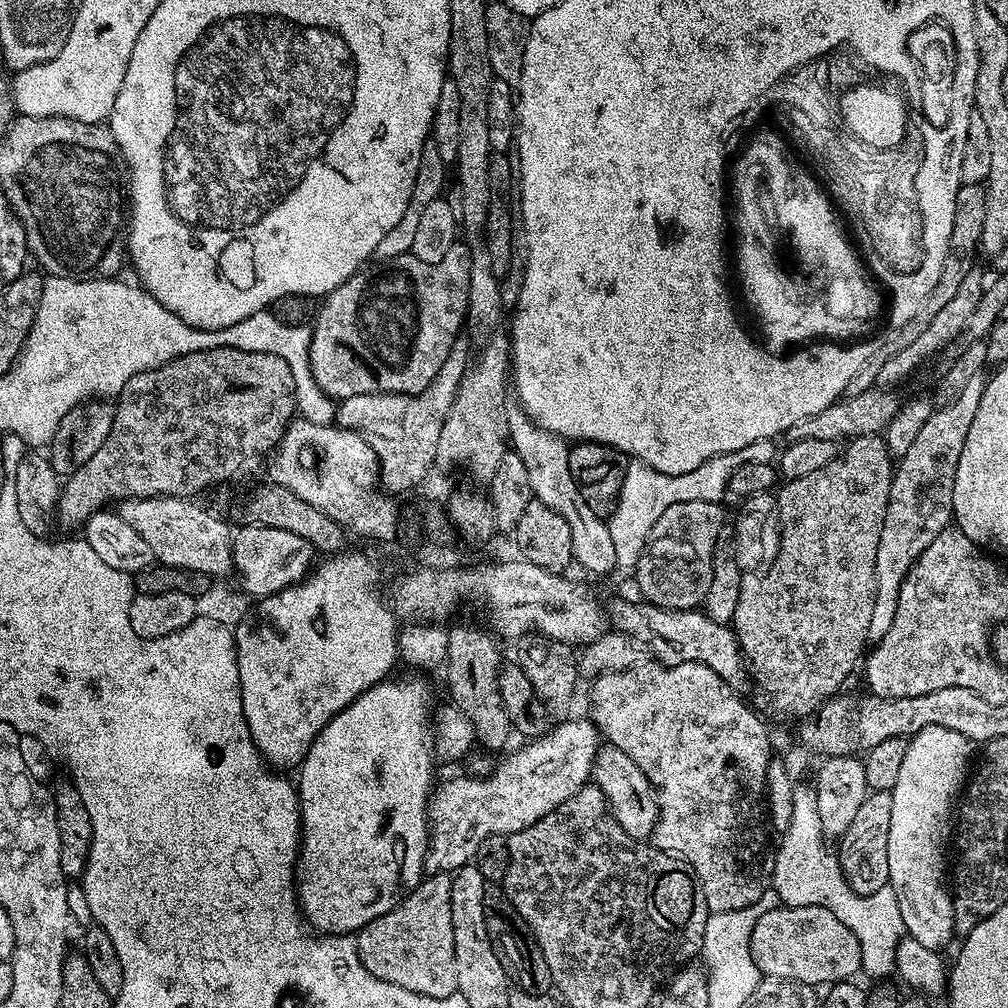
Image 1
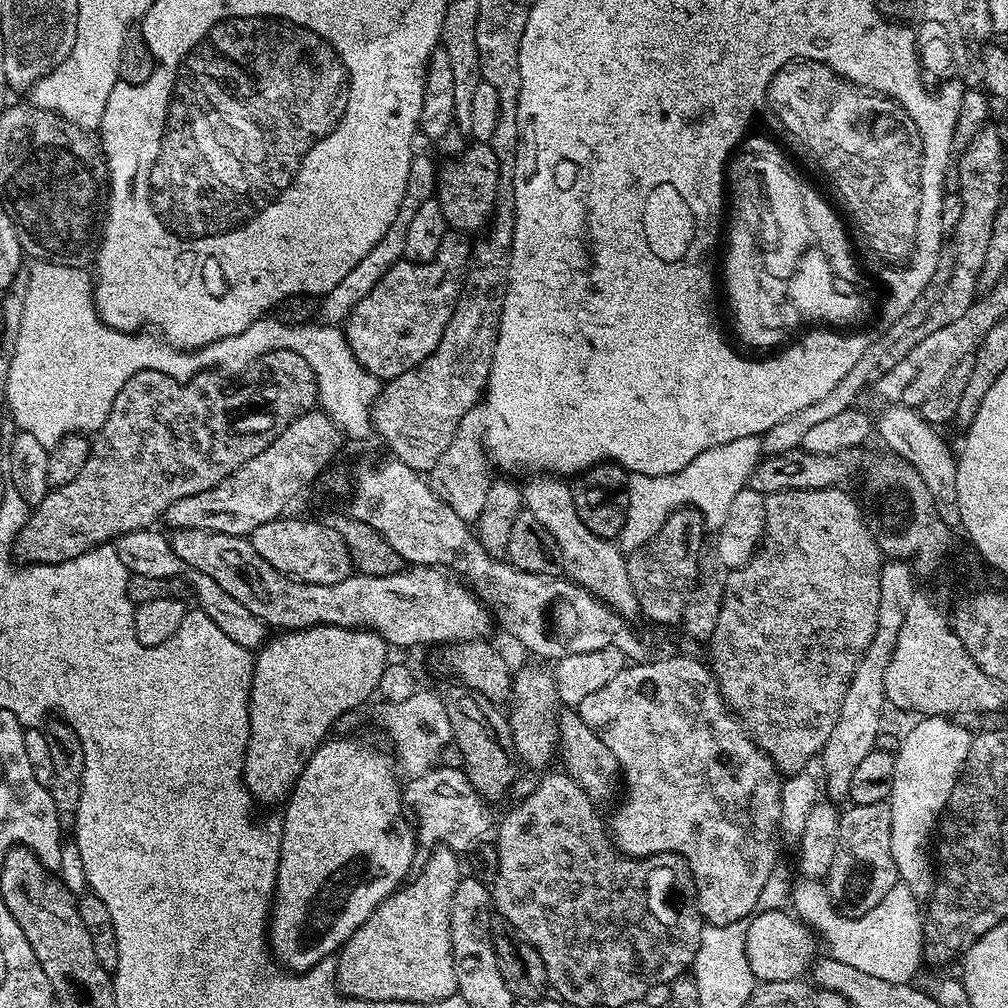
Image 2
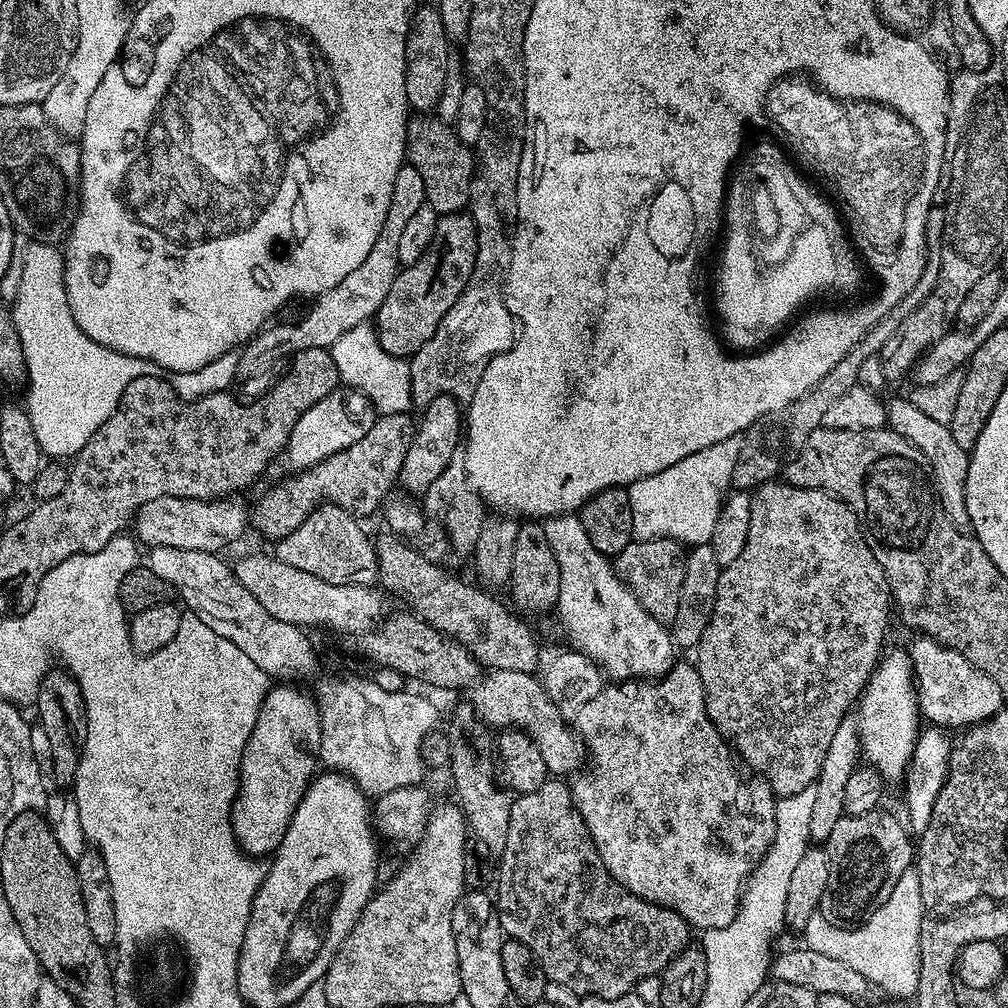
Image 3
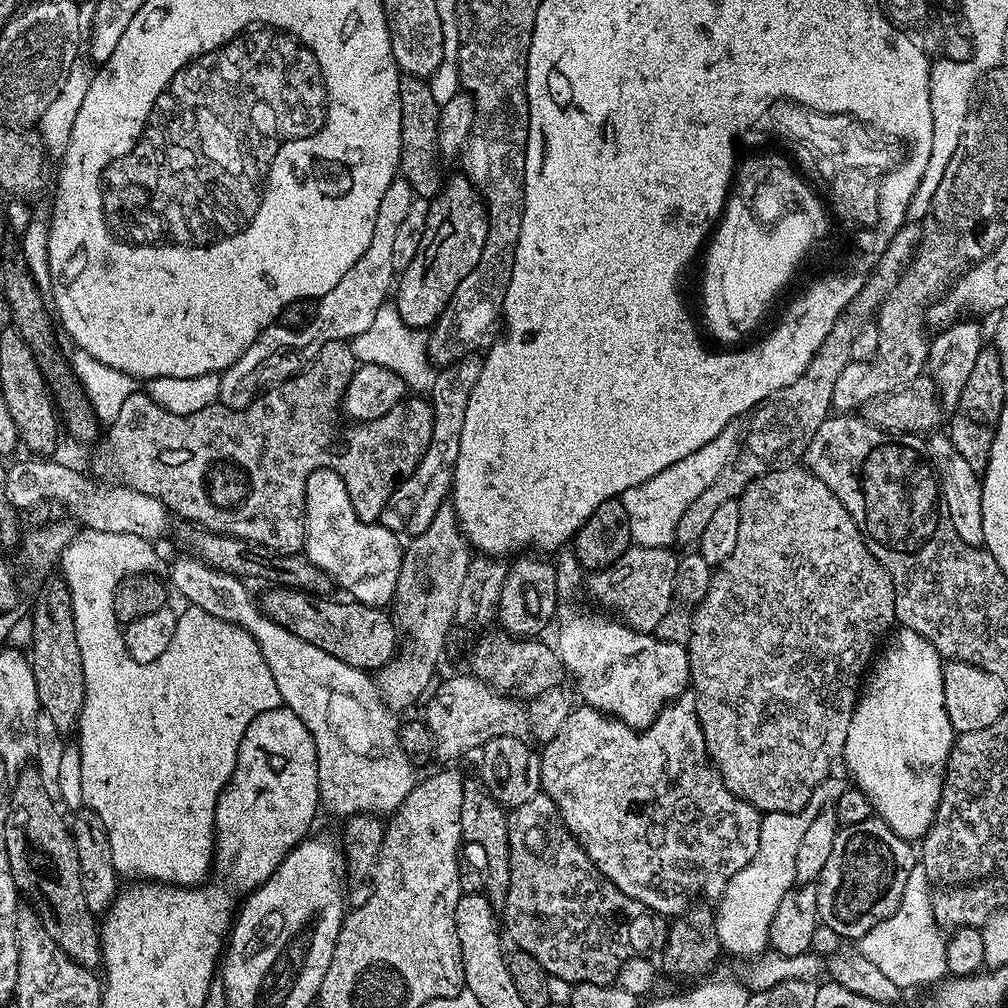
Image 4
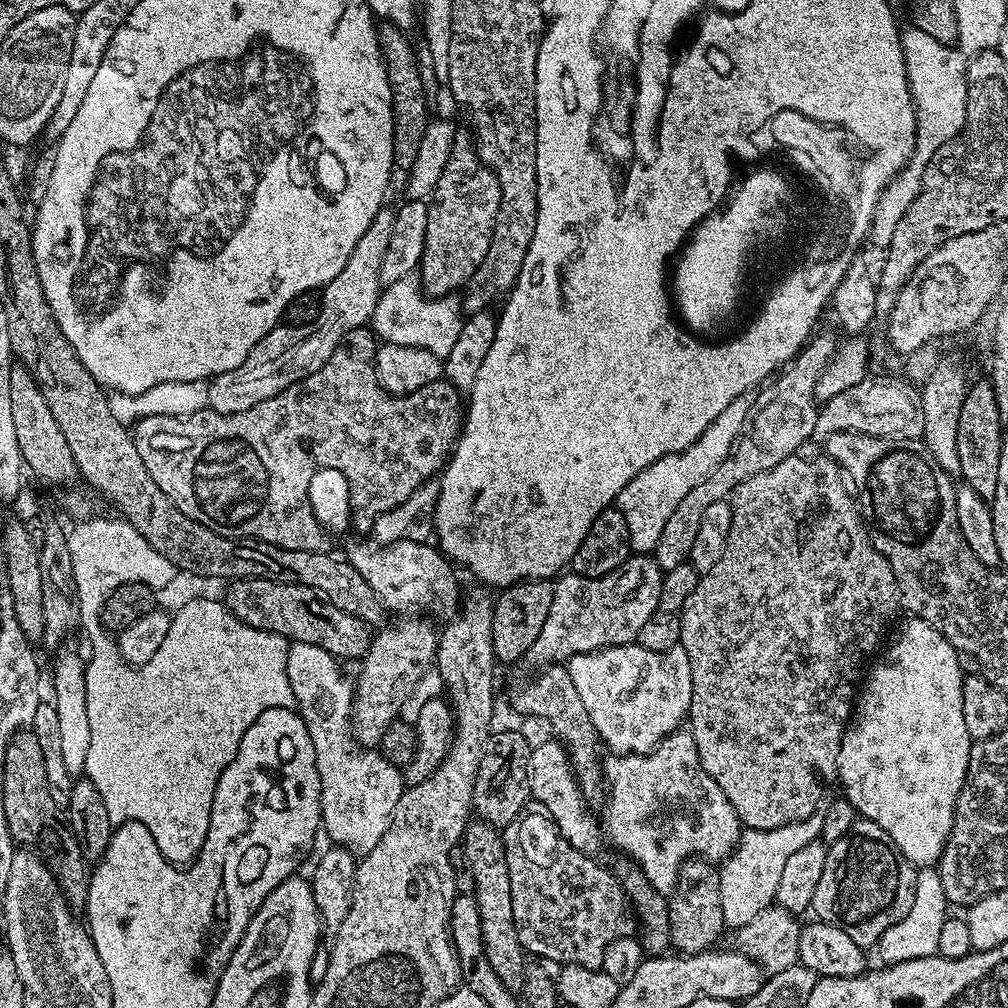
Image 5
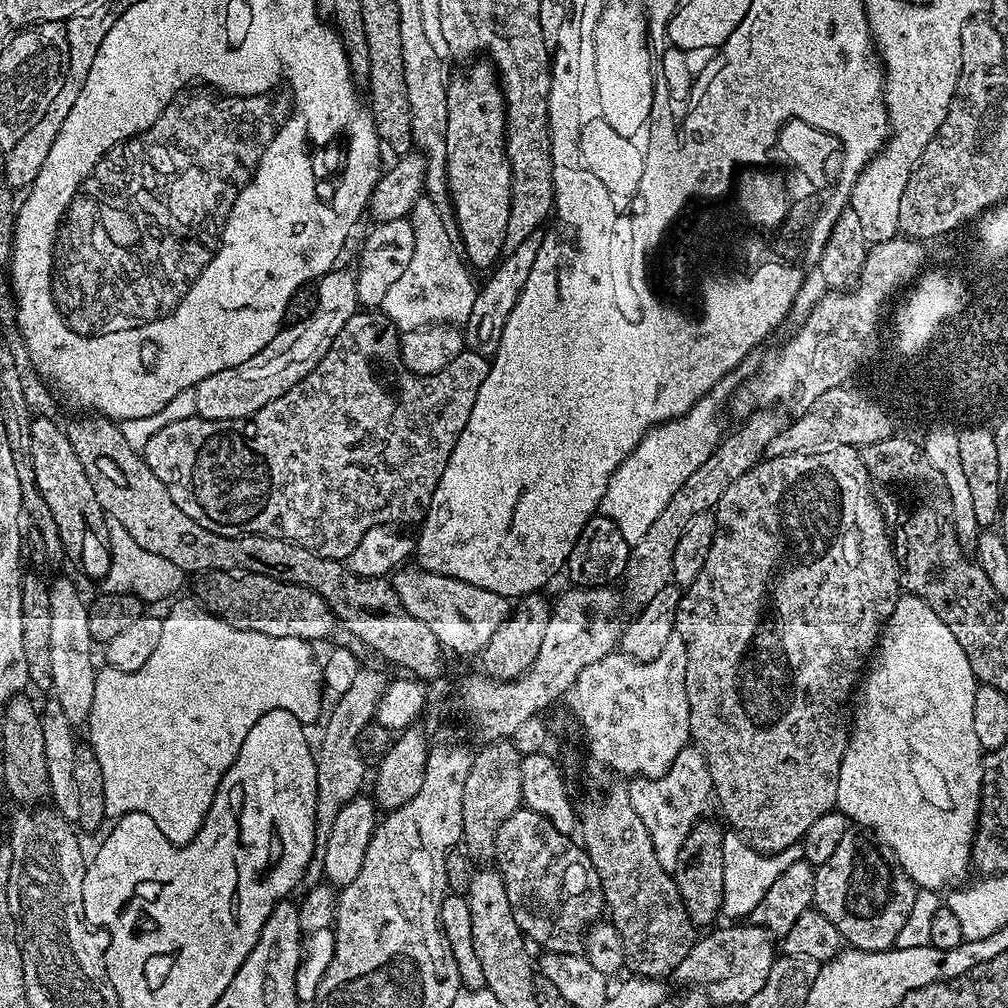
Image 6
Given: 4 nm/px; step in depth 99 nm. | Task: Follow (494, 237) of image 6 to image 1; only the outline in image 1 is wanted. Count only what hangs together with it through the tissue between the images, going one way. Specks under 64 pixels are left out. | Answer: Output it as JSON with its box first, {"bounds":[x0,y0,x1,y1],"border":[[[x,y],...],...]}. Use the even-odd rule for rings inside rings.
{"bounds":[309,242,470,402],"border":[[[457,242],[439,262],[422,262],[414,255],[396,256],[383,261],[373,272],[355,272],[346,282],[323,297],[310,331],[309,366],[313,378],[326,396],[339,402],[356,394],[389,392],[413,396],[442,370],[446,358],[457,347],[460,327],[465,327],[470,294],[470,262],[468,245]]]}

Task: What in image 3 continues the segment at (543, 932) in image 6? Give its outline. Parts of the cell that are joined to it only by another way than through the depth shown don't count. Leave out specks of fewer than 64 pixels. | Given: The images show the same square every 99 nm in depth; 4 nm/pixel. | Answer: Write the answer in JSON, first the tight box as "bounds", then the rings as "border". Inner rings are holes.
{"bounds":[494,778,692,998],"border":[[[549,778],[544,781],[538,790],[517,795],[512,802],[510,810],[510,830],[506,830],[506,846],[502,854],[498,857],[500,864],[500,873],[495,873],[494,884],[496,880],[496,892],[494,891],[494,903],[496,913],[500,919],[500,928],[504,931],[505,937],[509,940],[522,942],[526,946],[539,965],[542,966],[543,974],[549,980],[551,985],[556,985],[574,993],[575,997],[588,996],[600,998],[618,998],[635,989],[637,981],[642,977],[659,975],[664,971],[666,965],[672,961],[678,953],[689,945],[689,934],[692,934],[690,926],[681,916],[669,908],[658,907],[656,904],[648,903],[642,898],[638,898],[630,890],[626,890],[606,870],[594,842],[590,838],[590,830],[582,818],[582,814],[576,809],[576,804],[572,801],[572,789],[563,779]]]}

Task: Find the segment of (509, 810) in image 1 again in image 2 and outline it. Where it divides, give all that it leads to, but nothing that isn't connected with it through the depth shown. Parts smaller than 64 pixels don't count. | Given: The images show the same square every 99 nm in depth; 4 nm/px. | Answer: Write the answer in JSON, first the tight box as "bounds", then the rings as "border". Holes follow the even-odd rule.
{"bounds":[401,765,494,854],"border":[[[439,765],[426,774],[411,777],[403,787],[401,796],[405,809],[413,818],[417,841],[427,846],[440,845],[457,854],[471,851],[473,845],[483,841],[484,836],[494,824],[489,801],[480,792],[474,790],[473,784],[461,767],[450,768]]]}

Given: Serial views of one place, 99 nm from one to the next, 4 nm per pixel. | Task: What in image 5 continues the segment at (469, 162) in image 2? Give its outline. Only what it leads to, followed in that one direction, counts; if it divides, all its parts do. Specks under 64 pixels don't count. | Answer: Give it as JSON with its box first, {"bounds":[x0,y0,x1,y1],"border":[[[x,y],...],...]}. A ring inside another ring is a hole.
{"bounds":[378,23,430,170],"border":[[[381,23],[378,31],[380,50],[384,53],[384,65],[388,68],[392,95],[392,162],[397,169],[407,170],[414,166],[418,146],[422,143],[422,134],[426,134],[426,126],[430,119],[429,93],[422,82],[420,64],[416,61],[416,48],[404,37],[407,35],[401,29],[386,23]]]}

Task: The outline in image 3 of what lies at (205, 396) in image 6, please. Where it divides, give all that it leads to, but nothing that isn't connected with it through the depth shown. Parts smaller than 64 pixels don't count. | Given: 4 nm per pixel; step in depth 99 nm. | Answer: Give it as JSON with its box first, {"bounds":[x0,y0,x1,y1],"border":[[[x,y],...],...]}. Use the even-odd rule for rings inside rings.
{"bounds":[236,162,426,381],"border":[[[406,162],[398,170],[398,178],[394,178],[394,194],[390,194],[390,210],[386,210],[386,222],[382,222],[382,230],[378,230],[378,238],[374,238],[374,247],[370,254],[366,254],[362,266],[346,274],[346,278],[342,278],[338,286],[315,297],[314,303],[308,309],[308,317],[302,322],[294,326],[268,326],[257,332],[239,355],[236,363],[237,377],[241,381],[252,380],[255,376],[270,371],[275,364],[283,365],[296,353],[304,352],[308,348],[331,349],[335,340],[346,331],[353,330],[354,326],[360,323],[371,321],[382,302],[386,302],[386,294],[390,294],[390,286],[394,286],[394,278],[402,267],[398,258],[398,242],[402,229],[417,212],[418,206],[424,203],[426,182],[422,182],[422,174],[418,174],[418,170],[414,170],[414,166]]]}

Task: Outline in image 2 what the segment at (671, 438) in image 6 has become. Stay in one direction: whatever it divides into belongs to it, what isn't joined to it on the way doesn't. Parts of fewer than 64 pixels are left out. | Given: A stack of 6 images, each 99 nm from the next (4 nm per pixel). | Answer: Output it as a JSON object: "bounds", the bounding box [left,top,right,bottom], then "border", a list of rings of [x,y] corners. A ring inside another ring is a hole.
{"bounds":[618,436,765,553],"border":[[[759,436],[734,438],[734,442],[726,442],[722,446],[712,446],[710,450],[702,450],[690,466],[665,476],[631,473],[628,478],[628,509],[626,510],[626,526],[622,526],[618,544],[625,553],[638,550],[679,508],[696,508],[706,518],[709,529],[719,530],[722,522],[726,522],[726,514],[734,503],[738,490],[746,487],[750,474],[759,466],[765,455],[764,442]]]}

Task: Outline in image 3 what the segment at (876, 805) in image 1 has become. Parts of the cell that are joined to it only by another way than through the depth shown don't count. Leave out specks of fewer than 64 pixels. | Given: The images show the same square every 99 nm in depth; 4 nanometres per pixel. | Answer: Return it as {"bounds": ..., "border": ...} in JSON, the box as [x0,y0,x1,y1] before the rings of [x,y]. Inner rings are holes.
{"bounds":[818,811,914,928],"border":[[[884,811],[857,816],[842,815],[826,841],[830,849],[830,878],[826,882],[818,912],[835,928],[860,926],[875,917],[886,898],[894,894],[898,878],[902,878],[907,868],[913,867],[914,840],[909,829],[902,823],[901,817],[899,820]]]}

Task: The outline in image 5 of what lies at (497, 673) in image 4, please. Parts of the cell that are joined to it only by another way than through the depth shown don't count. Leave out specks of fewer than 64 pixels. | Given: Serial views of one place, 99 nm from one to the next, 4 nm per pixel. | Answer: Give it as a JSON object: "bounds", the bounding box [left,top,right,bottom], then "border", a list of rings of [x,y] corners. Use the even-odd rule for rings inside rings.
{"bounds":[512,663,606,802],"border":[[[563,663],[549,664],[543,670],[537,672],[540,673],[525,688],[517,690],[516,697],[512,700],[513,710],[520,712],[521,717],[537,716],[538,718],[546,718],[546,722],[550,722],[553,737],[568,749],[568,761],[572,764],[572,772],[576,776],[576,781],[580,784],[580,792],[584,799],[589,802],[600,799],[600,801],[603,801],[606,796],[606,768],[602,763],[602,756],[600,760],[602,741],[599,734],[594,730],[594,722],[590,722],[590,714],[586,714],[586,705],[582,702],[577,688],[574,687],[574,682],[570,682],[567,667]]]}

